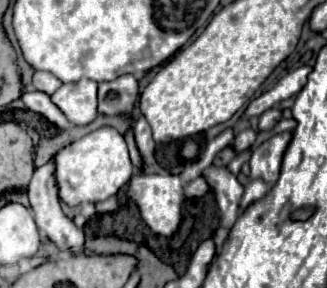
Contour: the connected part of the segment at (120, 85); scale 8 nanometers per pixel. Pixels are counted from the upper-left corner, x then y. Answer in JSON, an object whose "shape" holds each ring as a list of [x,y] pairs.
{"shape":[[[132,74],[120,76],[112,82],[98,84],[98,112],[114,114],[132,114],[134,102],[138,98],[138,82]]]}

